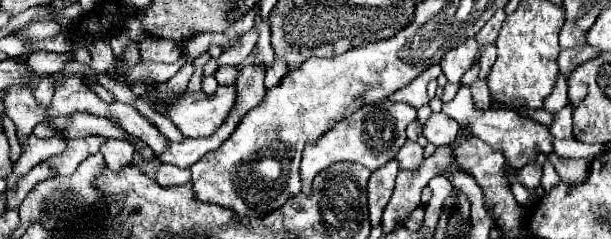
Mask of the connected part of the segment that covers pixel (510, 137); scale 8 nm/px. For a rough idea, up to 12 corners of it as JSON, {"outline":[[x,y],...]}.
{"outline":[[460,86],[442,112],[512,168],[552,152],[546,126],[510,108],[476,108]]}

